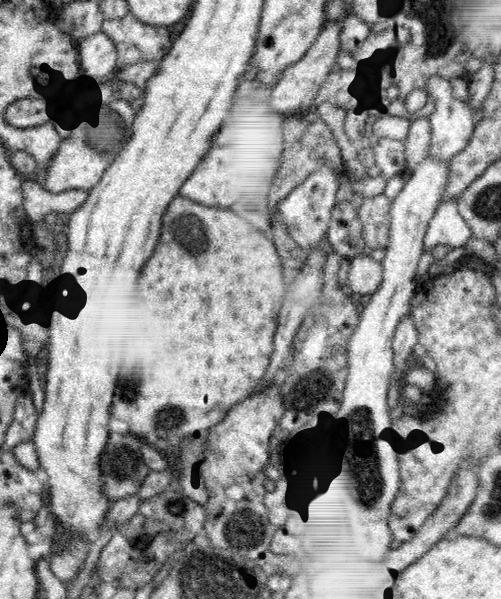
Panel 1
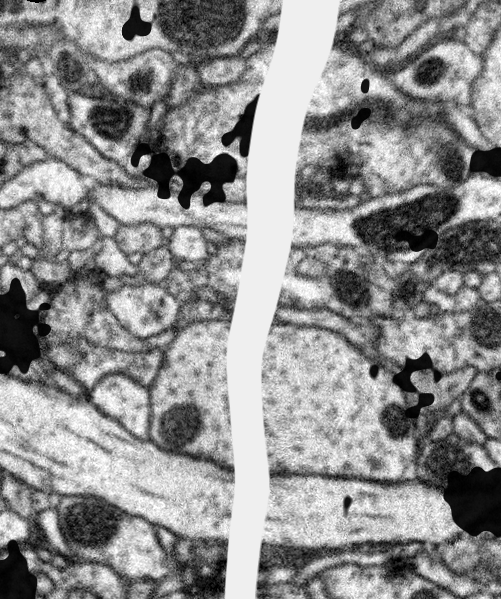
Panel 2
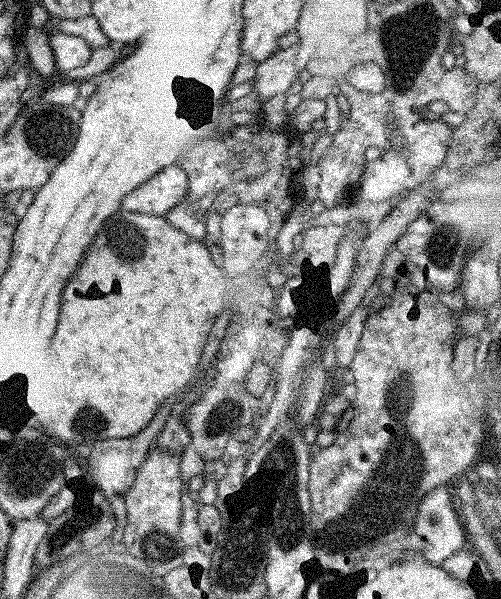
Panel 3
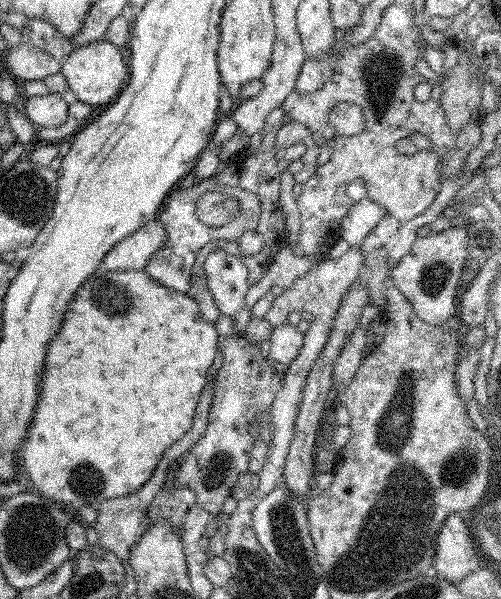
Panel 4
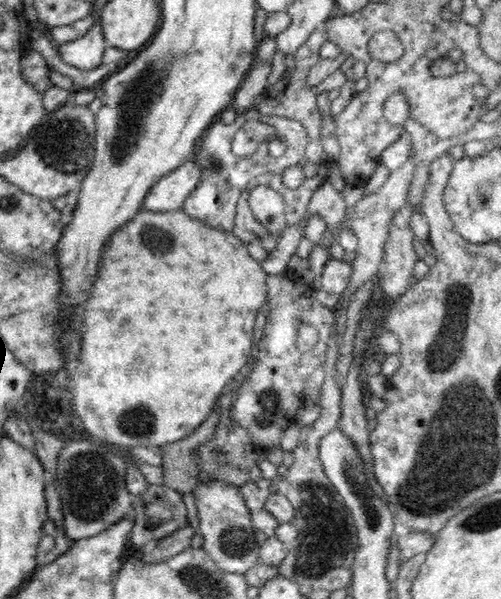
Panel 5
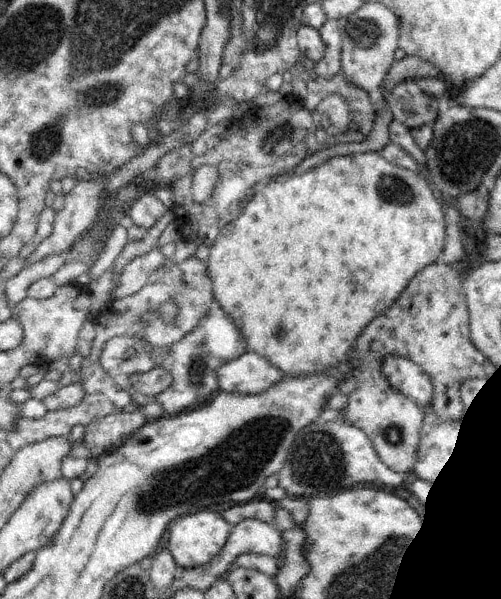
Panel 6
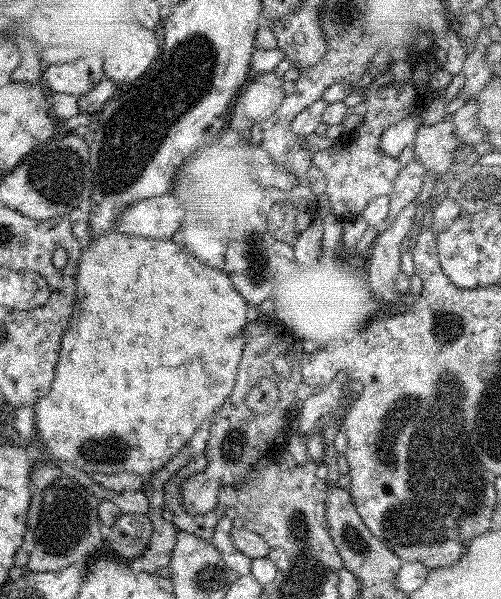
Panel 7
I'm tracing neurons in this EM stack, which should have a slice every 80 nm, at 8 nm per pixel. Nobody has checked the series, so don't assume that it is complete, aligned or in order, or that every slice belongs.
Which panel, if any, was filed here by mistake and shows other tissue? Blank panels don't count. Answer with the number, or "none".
none

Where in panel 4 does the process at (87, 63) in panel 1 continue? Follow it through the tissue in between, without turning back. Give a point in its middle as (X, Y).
(44, 111)

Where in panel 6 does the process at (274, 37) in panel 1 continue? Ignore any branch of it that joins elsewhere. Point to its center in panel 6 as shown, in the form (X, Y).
(36, 521)

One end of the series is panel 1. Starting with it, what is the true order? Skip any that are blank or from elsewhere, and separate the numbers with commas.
1, 2, 3, 4, 5, 6, 7

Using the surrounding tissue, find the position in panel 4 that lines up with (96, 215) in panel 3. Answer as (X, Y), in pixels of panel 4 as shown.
(81, 277)

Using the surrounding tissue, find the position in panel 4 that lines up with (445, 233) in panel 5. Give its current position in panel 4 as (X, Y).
(400, 310)

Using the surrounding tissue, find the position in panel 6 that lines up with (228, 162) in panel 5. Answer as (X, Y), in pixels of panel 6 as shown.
(183, 367)

